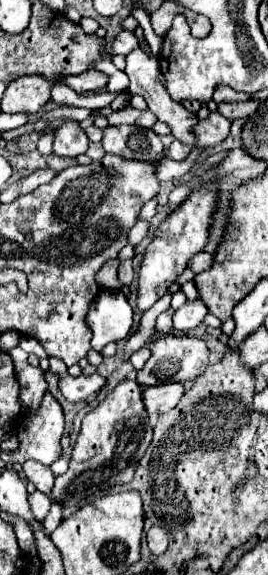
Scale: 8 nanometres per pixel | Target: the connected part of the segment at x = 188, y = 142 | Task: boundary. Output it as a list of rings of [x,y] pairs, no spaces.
[[[137,48],[137,50],[133,50],[131,54],[127,54],[125,74],[127,74],[129,80],[131,80],[129,92],[131,92],[131,94],[139,94],[139,96],[143,96],[143,98],[147,100],[149,110],[151,110],[161,122],[165,122],[165,124],[171,128],[171,136],[173,136],[175,140],[179,140],[181,144],[185,144],[185,146],[195,146],[195,144],[197,144],[197,136],[195,136],[193,130],[195,130],[195,126],[197,126],[197,122],[199,122],[199,116],[197,116],[195,112],[187,110],[181,102],[173,100],[173,98],[169,96],[169,92],[165,90],[165,86],[157,80],[157,76],[159,76],[159,62],[157,62],[157,58],[151,58],[151,56],[147,56],[141,48]]]

